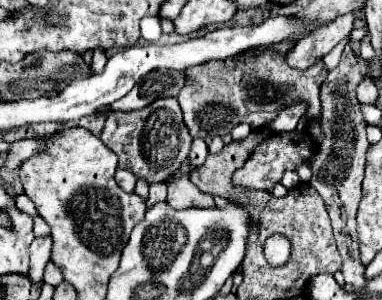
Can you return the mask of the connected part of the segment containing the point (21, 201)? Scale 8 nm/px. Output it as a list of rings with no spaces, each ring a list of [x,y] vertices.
[[[20,194],[16,197],[16,206],[18,209],[20,209],[22,212],[27,213],[28,215],[31,215],[33,217],[38,215],[38,212],[32,203],[32,201],[28,198],[25,194]]]

